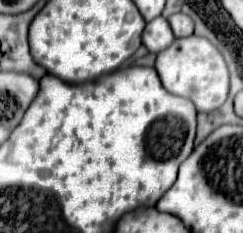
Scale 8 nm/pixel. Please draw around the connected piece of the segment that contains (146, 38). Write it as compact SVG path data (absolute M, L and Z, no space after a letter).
M158 16L152 22L148 22L146 28L144 28L144 34L142 34L142 44L152 54L158 54L158 52L166 50L174 40L176 40L176 36L172 34L170 24L164 16Z

